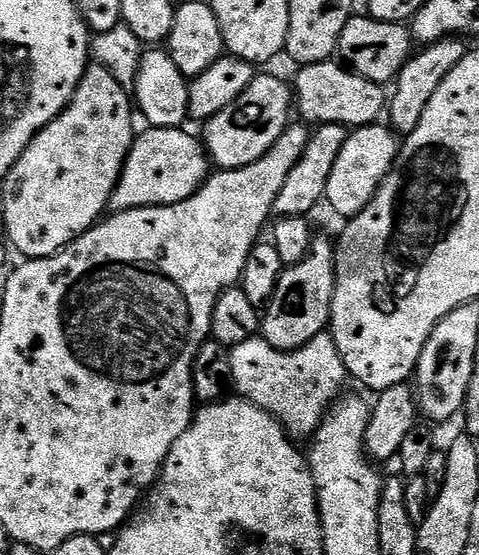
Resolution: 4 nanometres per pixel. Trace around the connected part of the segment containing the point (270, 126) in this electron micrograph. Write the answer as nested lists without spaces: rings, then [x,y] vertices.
[[[256,74],[249,89],[245,89],[229,109],[221,109],[221,113],[206,120],[204,127],[207,128],[201,139],[210,162],[224,171],[238,171],[245,165],[253,165],[269,154],[272,145],[285,134],[292,122],[291,111],[293,115],[292,84],[275,75]]]

